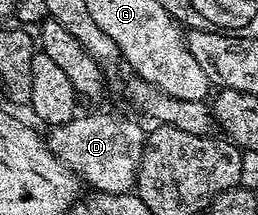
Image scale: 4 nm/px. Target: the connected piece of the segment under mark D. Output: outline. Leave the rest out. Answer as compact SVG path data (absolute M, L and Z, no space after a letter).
M83 114L60 126L50 127L45 141L47 147L55 153L62 162L66 162L80 180L87 182L101 194L130 194L135 188L135 177L141 164L143 145L147 142L147 134L131 118L118 118L115 114Z

